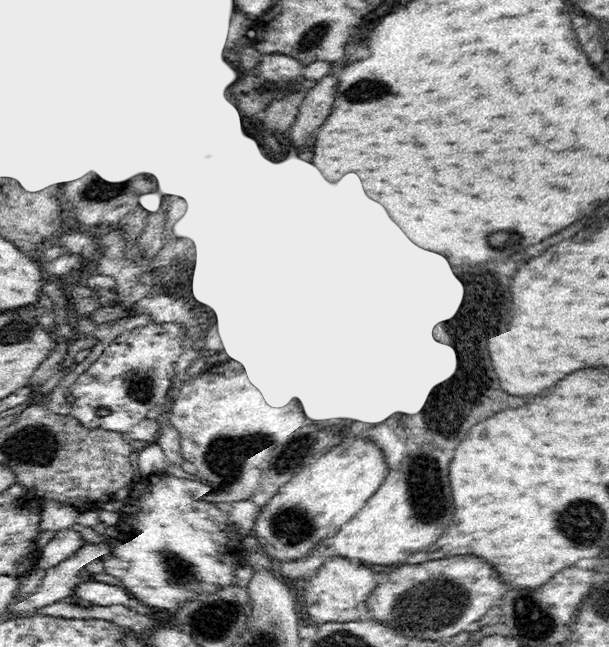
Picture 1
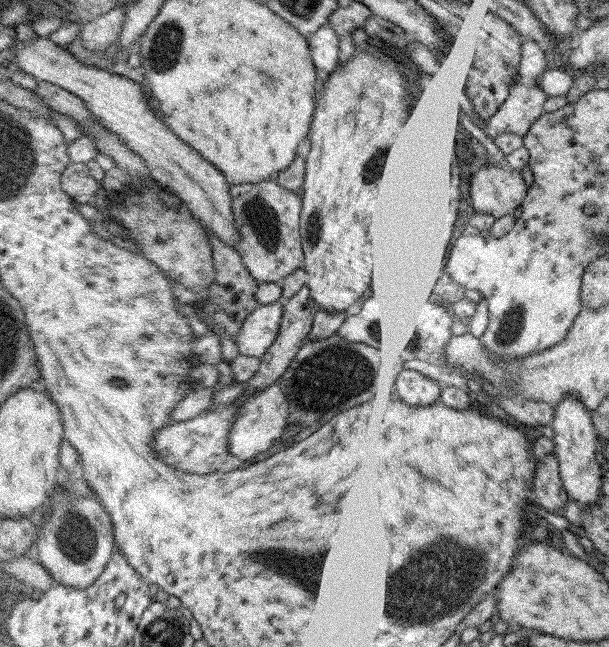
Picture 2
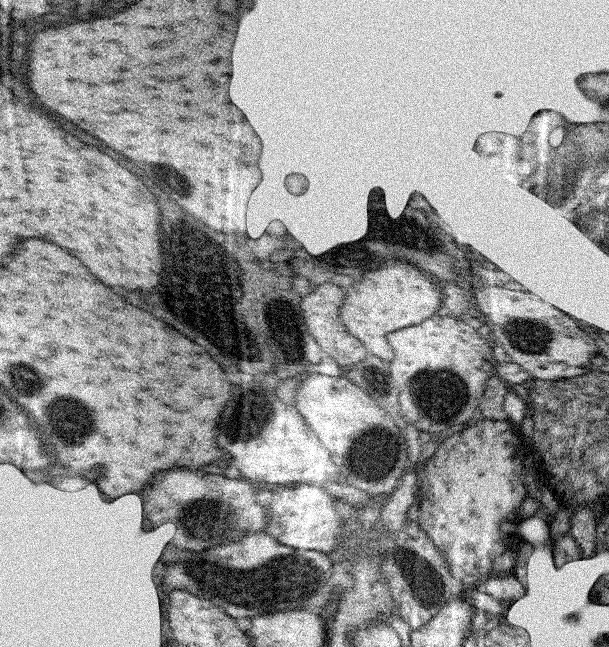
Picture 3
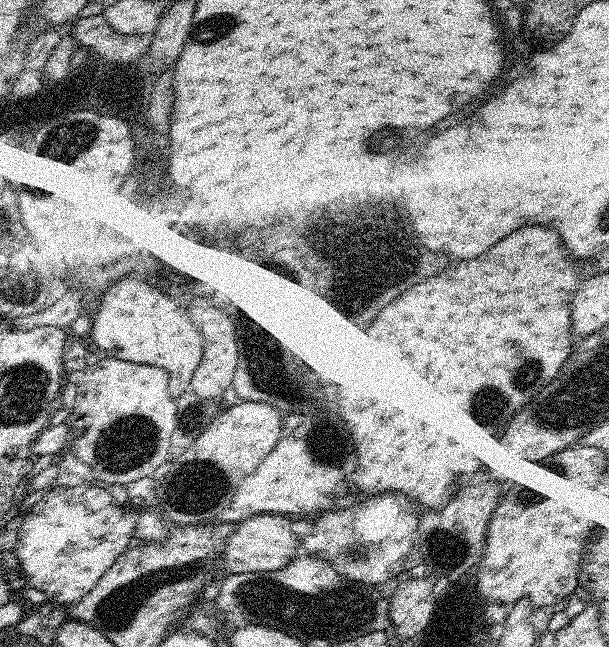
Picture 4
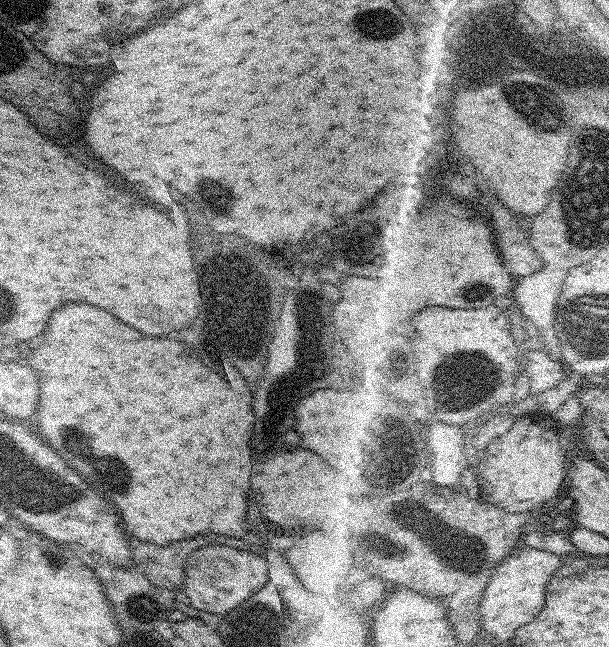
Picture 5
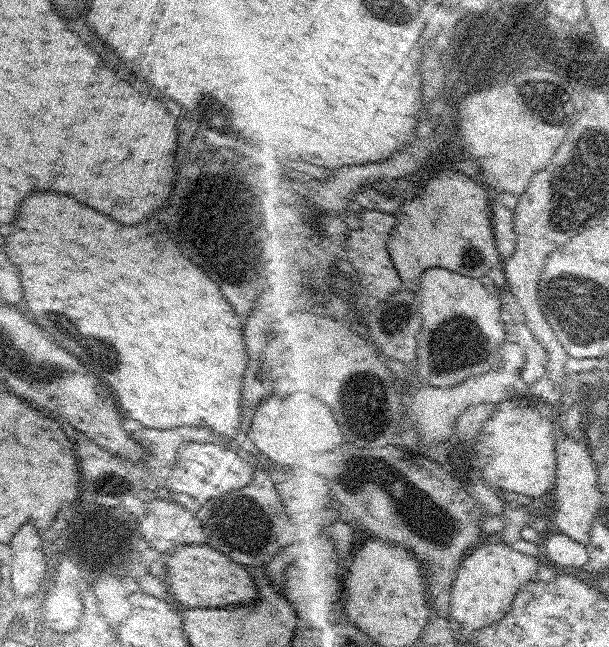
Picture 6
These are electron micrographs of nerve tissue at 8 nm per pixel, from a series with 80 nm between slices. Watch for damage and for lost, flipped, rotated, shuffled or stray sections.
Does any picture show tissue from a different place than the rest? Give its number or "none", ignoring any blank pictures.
2

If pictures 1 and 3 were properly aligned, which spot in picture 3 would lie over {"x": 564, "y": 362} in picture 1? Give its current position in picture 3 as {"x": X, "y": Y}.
{"x": 79, "y": 243}

